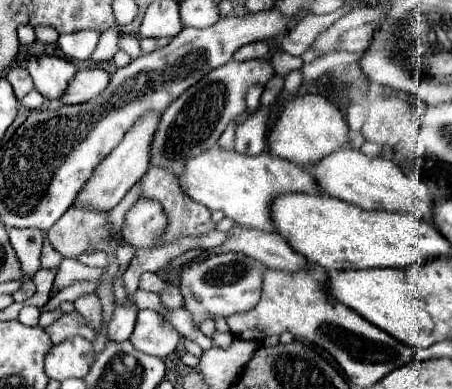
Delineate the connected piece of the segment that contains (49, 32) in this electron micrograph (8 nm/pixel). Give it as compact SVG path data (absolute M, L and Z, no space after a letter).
M34 27L36 37L45 44L52 44L58 40L59 34L54 27Z

